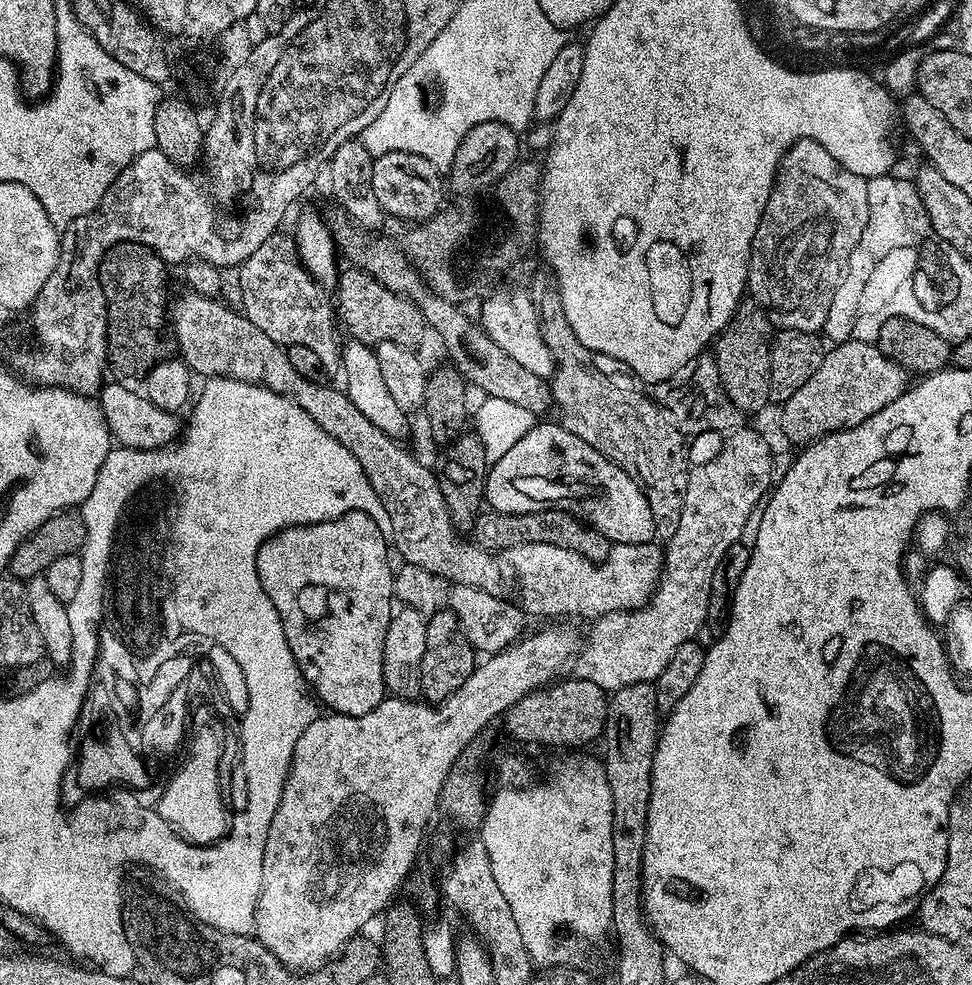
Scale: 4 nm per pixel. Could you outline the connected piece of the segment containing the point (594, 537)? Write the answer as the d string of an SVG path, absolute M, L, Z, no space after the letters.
M541 510L526 514L484 515L477 515L474 540L485 550L495 550L494 548L507 550L519 544L549 544L550 546L562 546L566 550L574 550L578 554L587 556L589 560L599 562L606 558L610 547L610 541L601 532L595 532L587 524L581 524L575 516L570 516L567 512Z

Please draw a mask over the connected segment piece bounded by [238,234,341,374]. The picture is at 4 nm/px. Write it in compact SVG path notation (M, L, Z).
M277 234L266 238L250 258L239 264L242 314L276 344L307 346L322 362L325 373L341 367L341 345L336 344L332 320L324 309L321 289L301 263L295 239Z

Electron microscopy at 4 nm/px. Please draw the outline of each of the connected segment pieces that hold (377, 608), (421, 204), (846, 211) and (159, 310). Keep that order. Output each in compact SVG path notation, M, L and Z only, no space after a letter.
M346 512L317 524L295 524L264 541L256 555L262 590L274 602L286 642L315 699L337 716L370 714L386 699L382 658L386 630L394 615L394 568L388 565L389 541L368 512Z
M387 152L381 156L375 157L373 162L373 184L375 197L378 198L381 210L384 211L385 217L396 220L412 220L408 222L423 222L429 220L437 212L441 211L442 204L440 199L443 198L444 192L440 189L441 169L435 168L426 158L418 154L409 152Z
M817 140L797 142L782 157L780 165L784 167L782 182L774 182L758 222L758 234L754 234L747 291L777 329L816 334L824 327L834 290L844 276L850 254L862 238L862 230L866 230L870 214L868 180L858 174L850 174L846 166L834 162Z
M118 242L110 246L100 259L100 285L108 303L108 366L117 377L144 378L156 364L169 359L177 351L176 341L170 331L170 320L164 317L164 291L168 288L165 260L142 242Z

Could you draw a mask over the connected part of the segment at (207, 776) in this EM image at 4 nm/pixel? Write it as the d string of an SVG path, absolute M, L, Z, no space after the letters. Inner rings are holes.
M244 759L244 770L240 770L240 776L224 776L224 768L216 766L184 766L178 768L168 778L168 830L169 833L184 845L184 847L200 846L202 850L217 848L223 842L224 836L228 836L240 821L240 817L247 812L251 803L251 779L247 774L247 759Z

